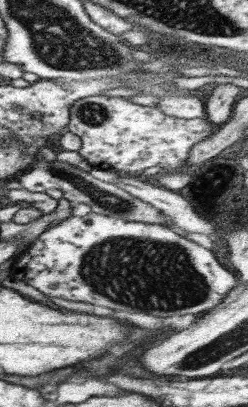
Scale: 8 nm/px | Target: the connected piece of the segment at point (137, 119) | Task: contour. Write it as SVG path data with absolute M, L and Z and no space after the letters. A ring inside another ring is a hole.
M89 95L71 104L68 111L68 122L65 131L70 131L79 137L81 146L76 152L92 167L117 171L128 174L139 174L147 167L157 167L162 173L165 169L173 171L186 165L186 159L191 147L203 141L213 133L213 125L205 117L197 119L179 119L164 114L159 108L132 103L124 97L106 97Z

